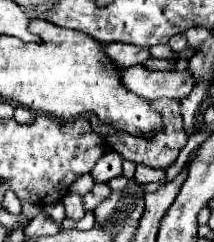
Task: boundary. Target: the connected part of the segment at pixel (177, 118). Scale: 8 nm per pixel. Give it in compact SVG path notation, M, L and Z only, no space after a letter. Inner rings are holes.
M160 98L160 100L154 100L152 106L162 114L162 120L164 120L164 128L156 134L154 140L144 140L144 138L136 138L128 132L122 132L122 130L116 130L114 126L108 126L108 124L102 124L96 116L90 116L90 124L94 128L96 134L102 134L106 144L116 150L124 160L132 160L136 164L146 164L150 168L158 168L158 170L166 170L168 166L174 164L174 160L178 158L180 150L184 148L188 136L184 132L184 124L182 124L182 114L180 114L180 102L178 100L170 100L170 98Z

